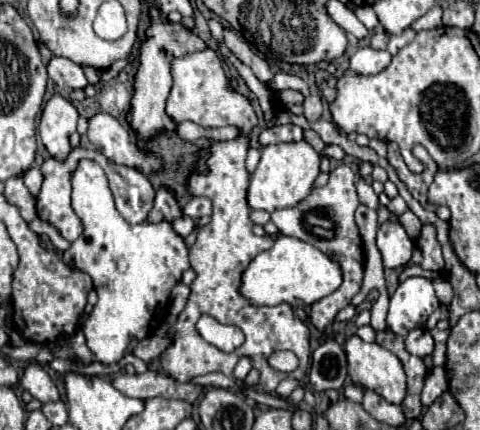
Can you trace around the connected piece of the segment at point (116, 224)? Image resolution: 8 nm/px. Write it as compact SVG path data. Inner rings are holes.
M81 160L71 176L71 206L83 222L81 236L63 252L63 262L91 276L99 300L85 318L83 334L89 350L103 364L121 360L131 338L143 340L165 318L169 294L189 268L187 246L169 222L129 224L115 208L103 168L93 160Z

